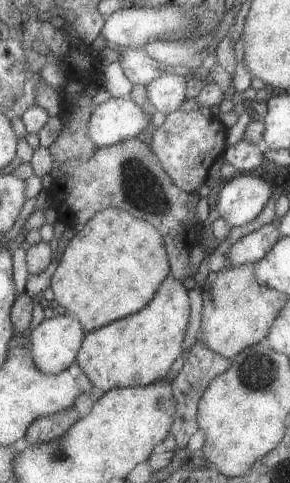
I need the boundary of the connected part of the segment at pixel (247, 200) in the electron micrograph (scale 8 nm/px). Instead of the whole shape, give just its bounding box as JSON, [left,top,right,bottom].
[215,173,271,226]

